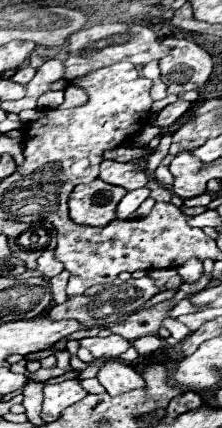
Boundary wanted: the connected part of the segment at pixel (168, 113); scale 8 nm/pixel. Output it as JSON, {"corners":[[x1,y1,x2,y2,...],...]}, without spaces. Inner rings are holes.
{"corners":[[177,100,177,102,169,104,169,106,165,106,165,108,157,114,157,126,161,126,161,128,171,126,171,124,173,124,177,118,181,118,191,106,193,106,193,104,191,104,191,102,185,102,185,100]]}

